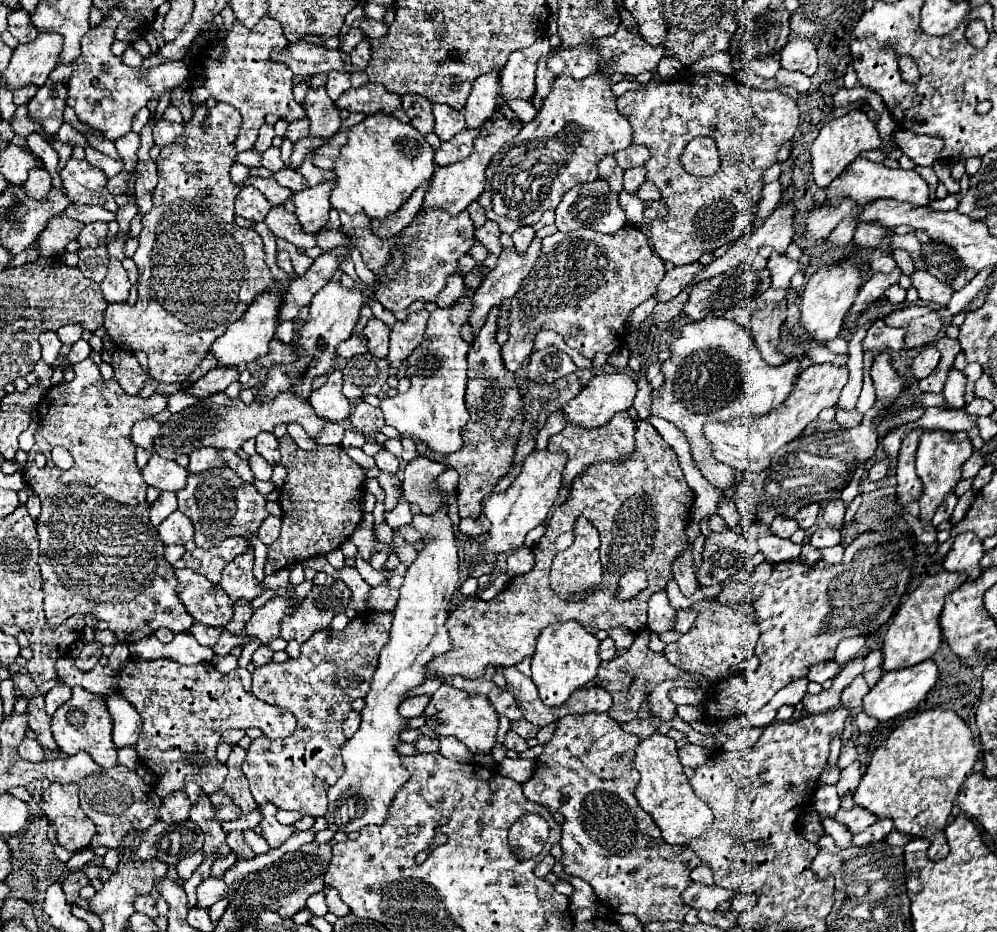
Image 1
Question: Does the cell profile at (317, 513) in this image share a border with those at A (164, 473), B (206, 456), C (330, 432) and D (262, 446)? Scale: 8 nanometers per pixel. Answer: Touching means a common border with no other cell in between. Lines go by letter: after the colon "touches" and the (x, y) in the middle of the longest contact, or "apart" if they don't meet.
A: apart
B: apart
C: touches (328, 444)
D: touches (279, 451)

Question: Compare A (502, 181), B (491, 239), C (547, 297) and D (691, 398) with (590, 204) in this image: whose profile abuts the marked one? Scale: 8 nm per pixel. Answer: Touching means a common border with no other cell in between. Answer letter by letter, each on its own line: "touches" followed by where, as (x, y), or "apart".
A: touches (571, 188)
B: apart
C: touches (592, 230)
D: apart

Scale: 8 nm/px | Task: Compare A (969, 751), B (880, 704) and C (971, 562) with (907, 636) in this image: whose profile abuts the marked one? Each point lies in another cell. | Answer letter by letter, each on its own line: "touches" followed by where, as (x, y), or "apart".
A: apart
B: touches (908, 666)
C: touches (957, 571)

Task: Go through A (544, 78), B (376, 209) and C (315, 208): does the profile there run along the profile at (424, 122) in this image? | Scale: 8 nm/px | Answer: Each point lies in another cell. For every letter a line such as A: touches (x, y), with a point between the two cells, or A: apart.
A: apart
B: touches (417, 130)
C: apart

